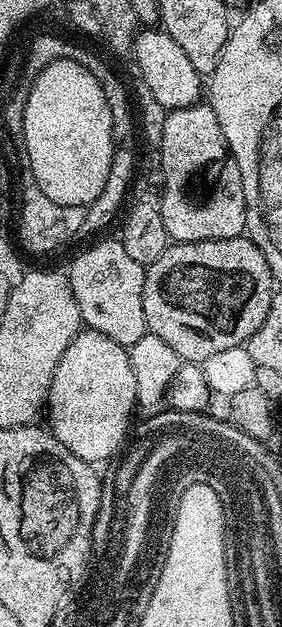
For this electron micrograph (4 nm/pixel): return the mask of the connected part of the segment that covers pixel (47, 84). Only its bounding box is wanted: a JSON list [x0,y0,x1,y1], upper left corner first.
[24,60,115,206]

